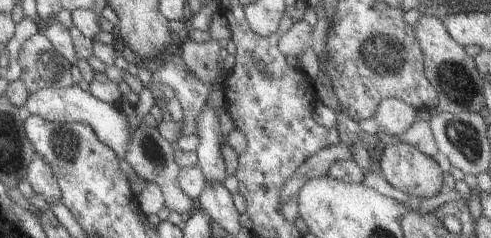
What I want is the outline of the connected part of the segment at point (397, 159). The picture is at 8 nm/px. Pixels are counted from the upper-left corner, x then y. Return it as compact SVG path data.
M403 142L382 147L379 175L409 197L428 198L444 190L443 174L437 162Z

